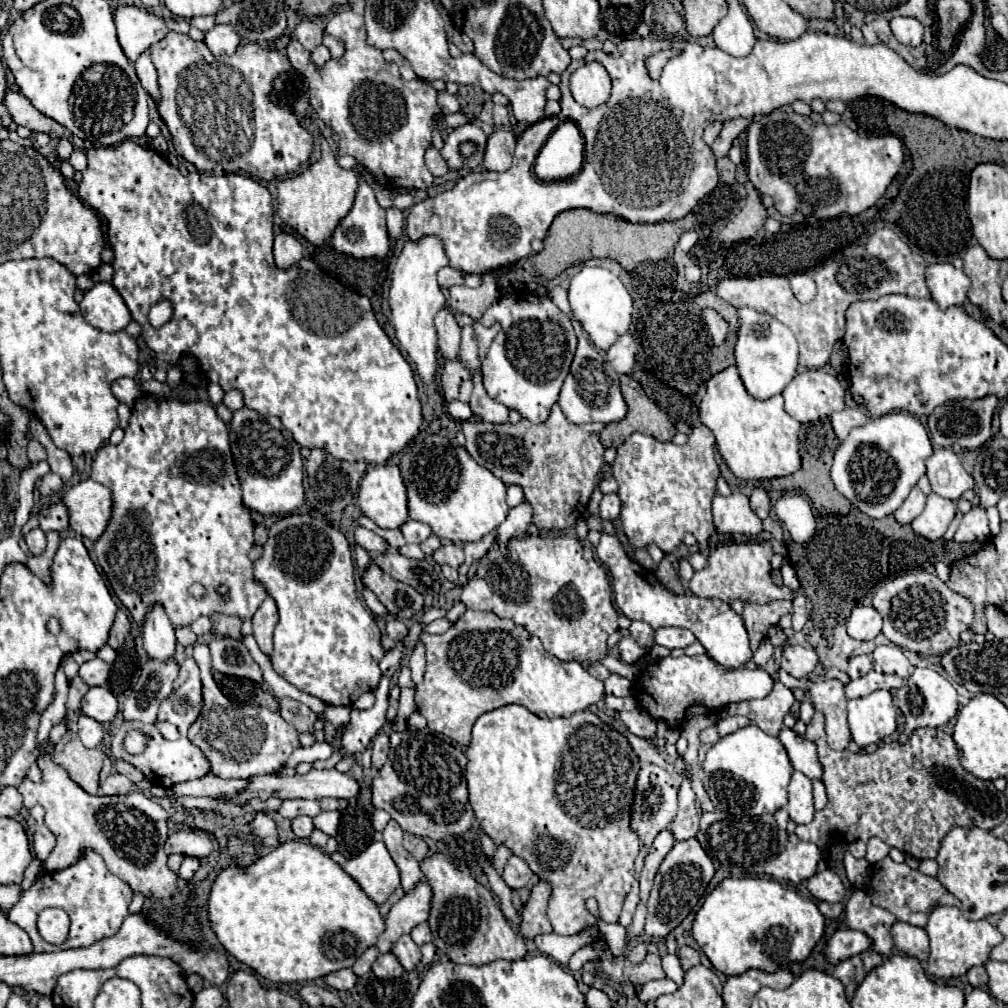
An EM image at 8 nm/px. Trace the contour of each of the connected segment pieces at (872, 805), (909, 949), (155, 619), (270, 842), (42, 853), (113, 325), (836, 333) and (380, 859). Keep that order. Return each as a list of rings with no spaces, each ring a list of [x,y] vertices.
[[[816,710],[806,736],[818,746],[828,804],[814,814],[810,824],[796,826],[796,836],[818,844],[820,850],[828,850],[838,842],[868,842],[876,836],[916,860],[926,860],[936,856],[940,836],[948,828],[960,824],[992,830],[1006,818],[1004,792],[992,780],[980,780],[962,766],[952,734],[942,728],[916,728],[904,744],[894,740],[874,752],[854,754],[828,746],[824,714]]]
[[[896,922],[892,926],[892,936],[894,936],[894,944],[896,944],[894,948],[898,948],[910,956],[916,956],[920,962],[928,960],[930,946],[928,946],[928,934],[924,928],[918,928],[918,926],[912,926],[906,922]]]
[[[152,604],[152,608],[146,612],[142,638],[145,651],[154,660],[168,660],[168,656],[174,656],[176,650],[174,626],[168,620],[168,614],[162,604]]]
[[[258,812],[252,820],[252,828],[256,832],[256,838],[264,846],[278,846],[278,834],[276,834],[276,824],[266,812]]]
[[[44,824],[36,826],[32,846],[34,846],[36,858],[40,858],[40,860],[46,860],[48,854],[52,852],[52,848],[54,848],[54,836],[52,836],[52,832]]]
[[[98,282],[86,290],[80,302],[80,310],[86,322],[102,332],[118,332],[124,330],[128,322],[132,322],[122,296],[108,282]]]
[[[890,228],[876,230],[870,236],[866,246],[850,248],[844,254],[828,260],[816,272],[816,286],[818,294],[812,302],[800,304],[794,294],[790,292],[788,278],[766,274],[766,276],[730,276],[718,282],[718,296],[730,302],[732,306],[752,306],[756,312],[768,314],[778,322],[786,324],[800,346],[800,366],[806,368],[822,368],[834,344],[846,332],[844,312],[852,302],[858,300],[876,300],[884,294],[904,294],[914,298],[928,298],[928,286],[924,282],[924,268],[926,262],[920,254],[912,252],[906,242],[898,238],[898,234]]]
[[[372,842],[360,854],[348,858],[342,868],[376,904],[382,904],[400,886],[398,868],[382,842]]]

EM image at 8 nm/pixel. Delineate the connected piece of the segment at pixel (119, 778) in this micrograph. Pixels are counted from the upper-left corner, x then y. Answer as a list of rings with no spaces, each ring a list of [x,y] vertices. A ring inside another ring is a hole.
[[[118,772],[110,774],[110,776],[100,784],[100,792],[102,792],[102,794],[108,794],[108,796],[128,794],[130,788],[132,788],[132,782],[130,782],[126,776],[118,774]]]

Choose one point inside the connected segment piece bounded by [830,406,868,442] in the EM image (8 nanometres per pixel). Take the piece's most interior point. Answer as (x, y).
(842, 422)

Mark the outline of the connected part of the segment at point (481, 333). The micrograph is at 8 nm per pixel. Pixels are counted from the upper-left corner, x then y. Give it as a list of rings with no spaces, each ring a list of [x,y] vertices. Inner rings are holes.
[[[474,322],[474,330],[476,330],[476,338],[478,338],[478,356],[480,356],[480,360],[484,360],[484,356],[486,356],[486,352],[488,352],[488,348],[490,348],[490,344],[492,344],[498,330],[484,328],[478,322]]]

